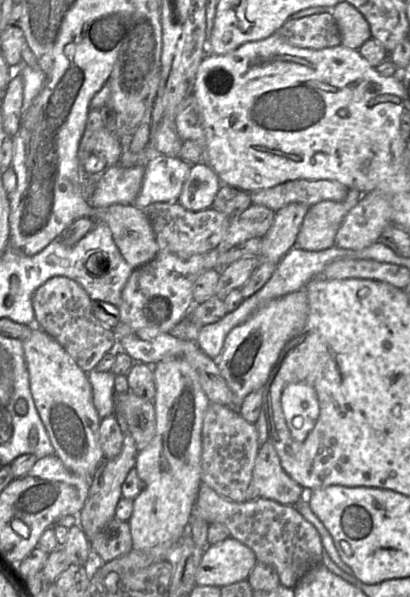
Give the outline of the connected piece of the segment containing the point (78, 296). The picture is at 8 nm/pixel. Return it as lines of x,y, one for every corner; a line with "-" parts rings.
63,276
49,279
33,294
32,304
35,324
54,338
86,373
96,369
98,363
108,351
117,348
117,338
114,330
104,326
94,315
91,298
76,281

